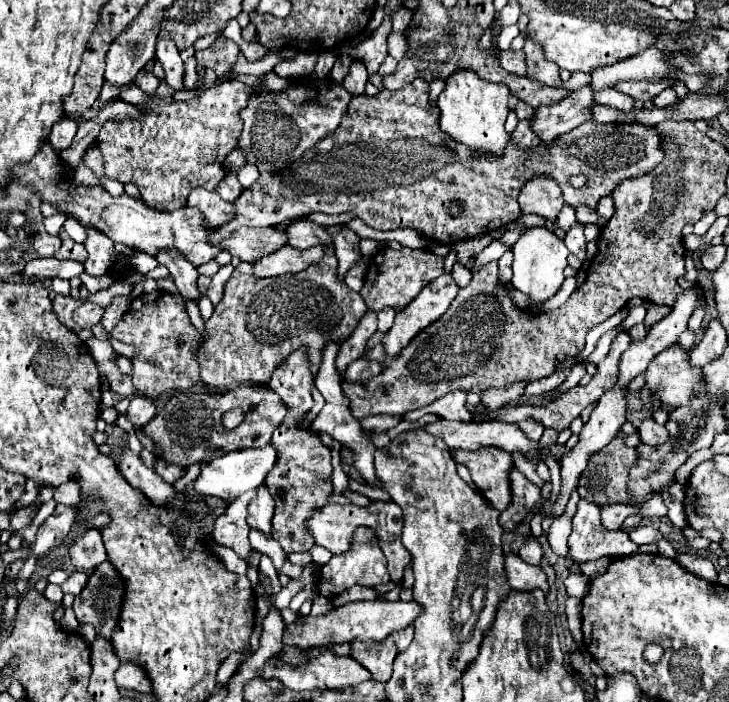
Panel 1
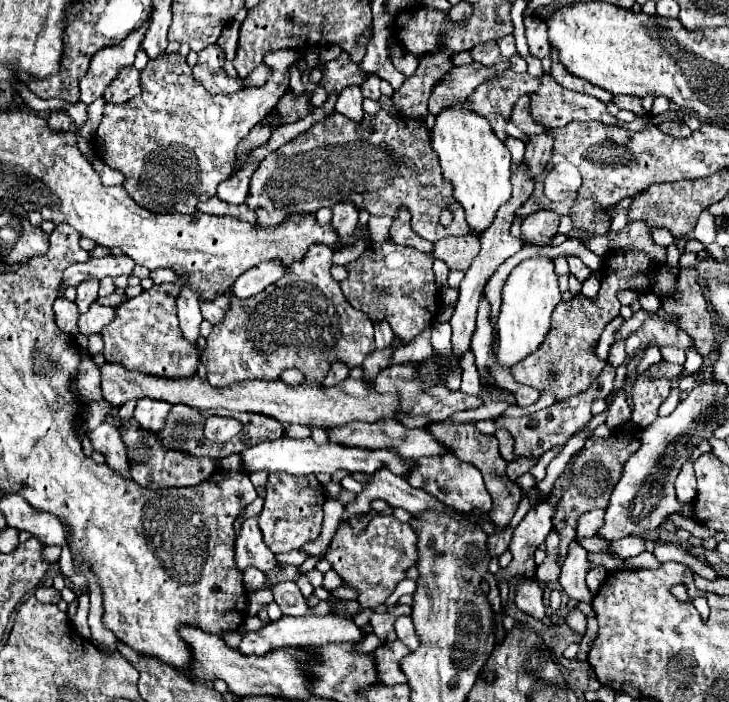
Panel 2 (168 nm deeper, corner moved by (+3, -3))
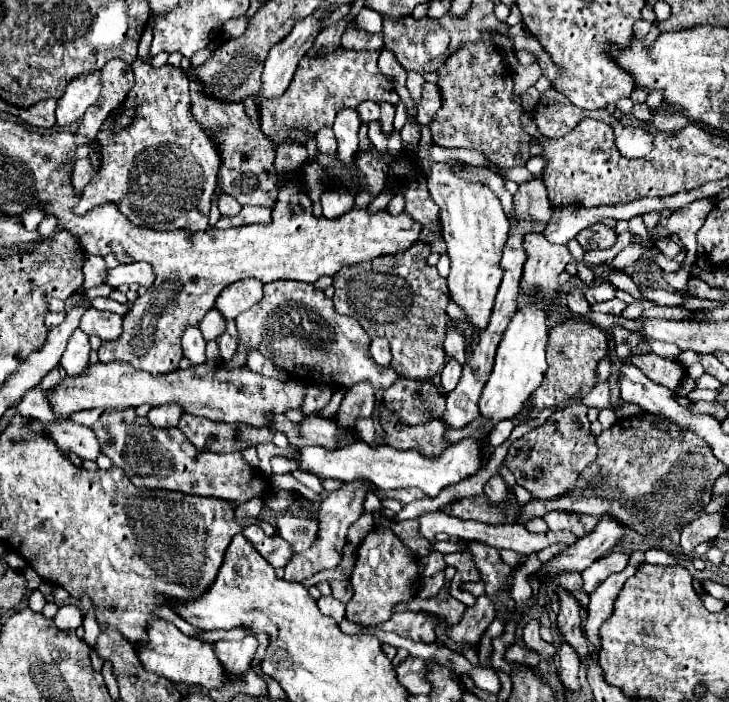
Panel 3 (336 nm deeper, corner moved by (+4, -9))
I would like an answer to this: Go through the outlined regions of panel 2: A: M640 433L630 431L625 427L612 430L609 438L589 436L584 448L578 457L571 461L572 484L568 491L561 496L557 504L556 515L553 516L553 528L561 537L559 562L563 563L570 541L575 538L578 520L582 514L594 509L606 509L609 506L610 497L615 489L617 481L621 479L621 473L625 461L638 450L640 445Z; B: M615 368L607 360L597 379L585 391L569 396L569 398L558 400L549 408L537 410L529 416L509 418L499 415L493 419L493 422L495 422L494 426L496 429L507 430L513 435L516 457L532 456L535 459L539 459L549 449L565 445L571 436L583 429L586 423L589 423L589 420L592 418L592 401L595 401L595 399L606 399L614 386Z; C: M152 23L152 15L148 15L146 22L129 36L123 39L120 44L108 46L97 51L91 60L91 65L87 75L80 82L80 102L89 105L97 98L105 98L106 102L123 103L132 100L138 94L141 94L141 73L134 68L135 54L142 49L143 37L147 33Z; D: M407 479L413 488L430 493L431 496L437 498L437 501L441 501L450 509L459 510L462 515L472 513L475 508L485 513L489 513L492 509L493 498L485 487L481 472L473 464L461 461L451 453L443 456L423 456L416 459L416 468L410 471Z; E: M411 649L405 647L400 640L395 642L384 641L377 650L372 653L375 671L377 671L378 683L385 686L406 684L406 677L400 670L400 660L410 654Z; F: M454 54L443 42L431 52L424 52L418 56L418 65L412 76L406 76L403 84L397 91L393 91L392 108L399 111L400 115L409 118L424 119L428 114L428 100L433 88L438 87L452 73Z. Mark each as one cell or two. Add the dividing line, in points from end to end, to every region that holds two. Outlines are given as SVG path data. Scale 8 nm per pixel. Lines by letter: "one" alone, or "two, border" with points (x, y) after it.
A: one
B: one
C: two, border (132, 66), (123, 67), (118, 72), (104, 90), (102, 97)
D: one
E: one
F: one

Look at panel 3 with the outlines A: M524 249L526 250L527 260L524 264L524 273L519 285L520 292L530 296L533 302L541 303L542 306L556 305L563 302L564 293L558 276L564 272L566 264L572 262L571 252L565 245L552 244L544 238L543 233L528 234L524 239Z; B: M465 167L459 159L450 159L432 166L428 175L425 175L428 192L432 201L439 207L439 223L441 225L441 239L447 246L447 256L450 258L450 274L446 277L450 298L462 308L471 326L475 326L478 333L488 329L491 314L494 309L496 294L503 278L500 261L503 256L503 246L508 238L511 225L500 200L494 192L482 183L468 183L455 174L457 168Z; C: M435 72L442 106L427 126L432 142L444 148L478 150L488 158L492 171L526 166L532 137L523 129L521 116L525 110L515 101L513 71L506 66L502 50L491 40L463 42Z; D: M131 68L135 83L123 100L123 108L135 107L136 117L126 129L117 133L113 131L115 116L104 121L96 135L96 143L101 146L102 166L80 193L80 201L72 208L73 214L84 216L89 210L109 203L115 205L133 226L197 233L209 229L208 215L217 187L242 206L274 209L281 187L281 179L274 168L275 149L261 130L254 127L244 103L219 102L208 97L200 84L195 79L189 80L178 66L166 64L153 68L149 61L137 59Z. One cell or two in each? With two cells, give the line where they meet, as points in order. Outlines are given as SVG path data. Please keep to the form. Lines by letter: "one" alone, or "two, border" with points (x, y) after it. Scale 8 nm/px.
A: one
B: one
C: one
D: two, border (190, 80), (191, 116), (210, 138), (219, 155), (217, 186)

